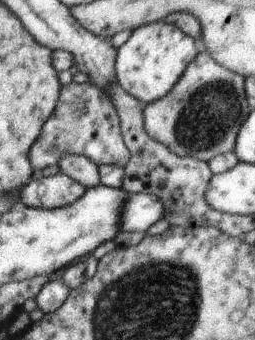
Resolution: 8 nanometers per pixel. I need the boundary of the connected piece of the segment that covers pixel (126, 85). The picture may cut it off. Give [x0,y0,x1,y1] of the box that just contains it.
[115,20,197,105]

